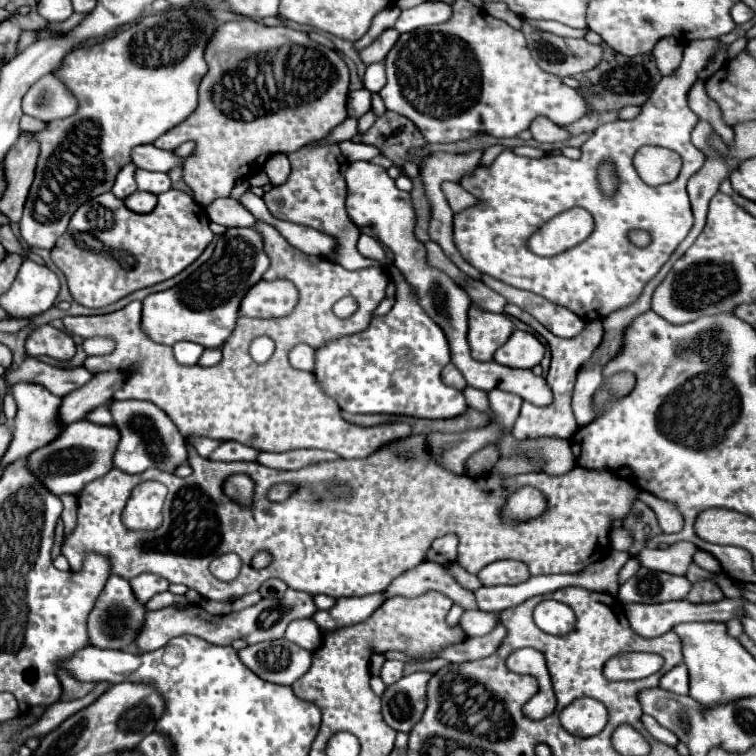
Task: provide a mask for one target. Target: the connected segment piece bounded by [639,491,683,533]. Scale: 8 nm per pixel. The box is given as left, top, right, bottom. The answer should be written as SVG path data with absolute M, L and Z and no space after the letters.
M641 491L639 499L643 499L657 513L659 525L665 533L675 533L675 531L683 529L683 521L681 521L683 515L671 501L665 501L665 499L649 493L649 491Z

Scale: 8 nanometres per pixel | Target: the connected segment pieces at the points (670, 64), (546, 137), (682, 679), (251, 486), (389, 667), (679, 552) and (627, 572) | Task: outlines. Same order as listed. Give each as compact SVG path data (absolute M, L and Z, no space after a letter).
M661 39L655 47L653 47L653 55L657 59L657 65L659 65L659 71L661 75L669 75L677 69L677 65L681 63L681 57L683 57L683 43L679 39Z
M541 115L531 121L531 127L529 129L533 133L533 139L535 141L541 141L541 143L555 143L555 141L569 139L569 133L563 127L555 125L551 119L541 117Z
M683 663L675 665L671 671L667 671L659 685L667 691L673 691L673 693L679 693L679 695L687 695L689 693L689 671Z
M235 473L229 475L223 481L223 493L235 501L241 507L251 507L253 505L253 493L255 493L255 481L245 475L245 473Z
M385 661L383 669L381 669L381 679L385 685L391 685L395 681L399 681L403 677L403 661Z
M675 543L669 549L641 549L635 557L643 567L667 571L673 575L685 575L695 549L697 547L693 543Z
M629 559L625 565L623 565L623 569L619 571L619 585L623 585L629 577L633 577L635 573L637 573L637 569L639 569L639 563L637 563L637 559Z

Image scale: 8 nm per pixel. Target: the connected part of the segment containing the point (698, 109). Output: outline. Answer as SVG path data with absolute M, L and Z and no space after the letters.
M697 81L693 87L691 87L691 93L689 93L689 105L691 109L705 121L711 123L711 127L721 135L723 141L727 143L733 143L733 129L723 121L723 113L721 113L721 107L717 101L713 101L707 91L705 91L705 83Z

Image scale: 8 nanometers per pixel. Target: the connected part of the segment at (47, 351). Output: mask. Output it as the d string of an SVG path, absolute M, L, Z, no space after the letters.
M51 325L37 327L25 341L27 353L49 355L55 359L71 359L75 355L75 343L69 333L59 331Z

